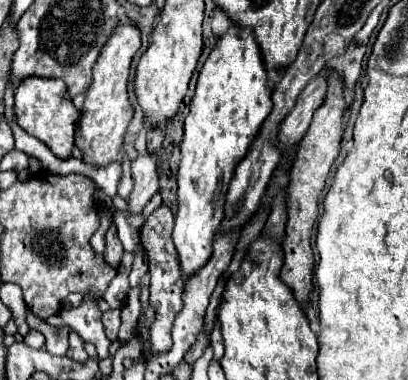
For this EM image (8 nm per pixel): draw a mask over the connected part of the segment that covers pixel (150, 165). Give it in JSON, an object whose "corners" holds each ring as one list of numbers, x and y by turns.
{"corners":[[141,155,131,163,131,173,135,187,127,199,127,207,131,215,139,215,149,199,159,191,159,177,157,177,157,157,155,155]]}

